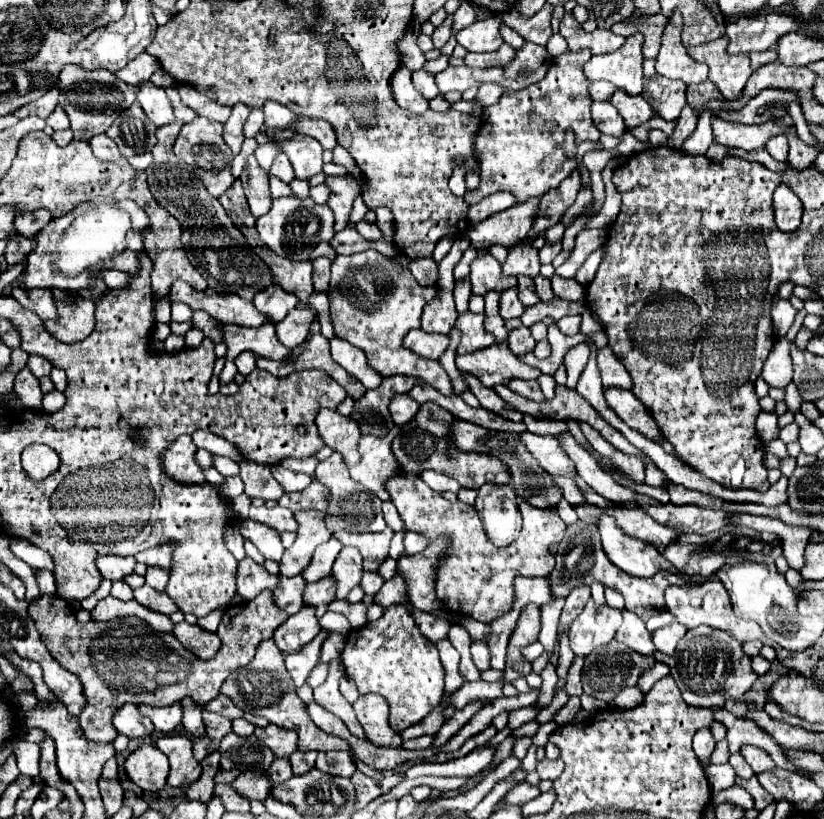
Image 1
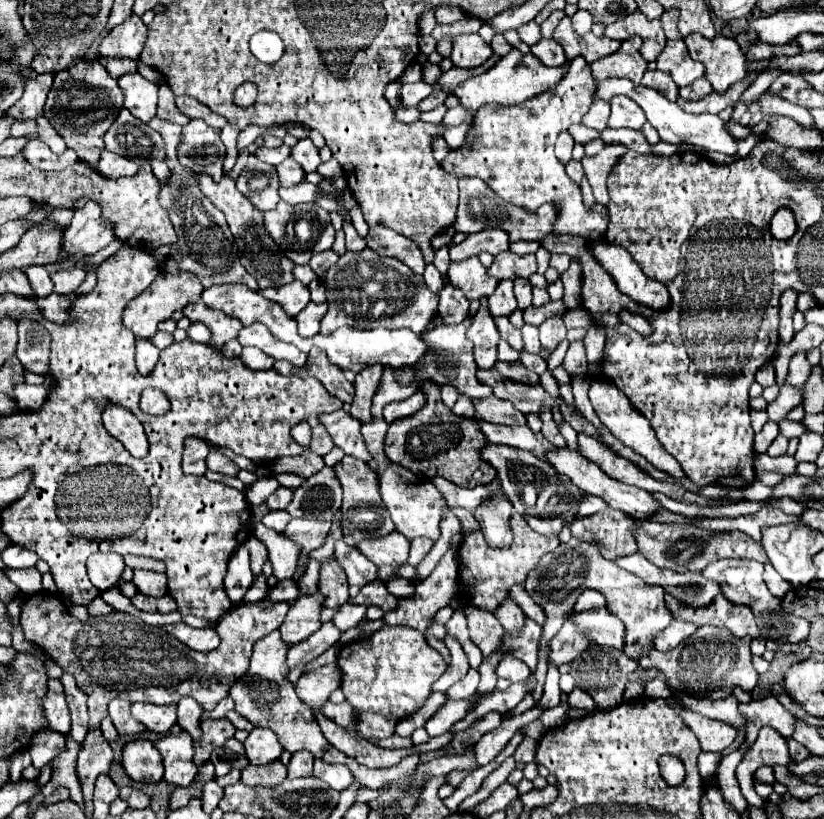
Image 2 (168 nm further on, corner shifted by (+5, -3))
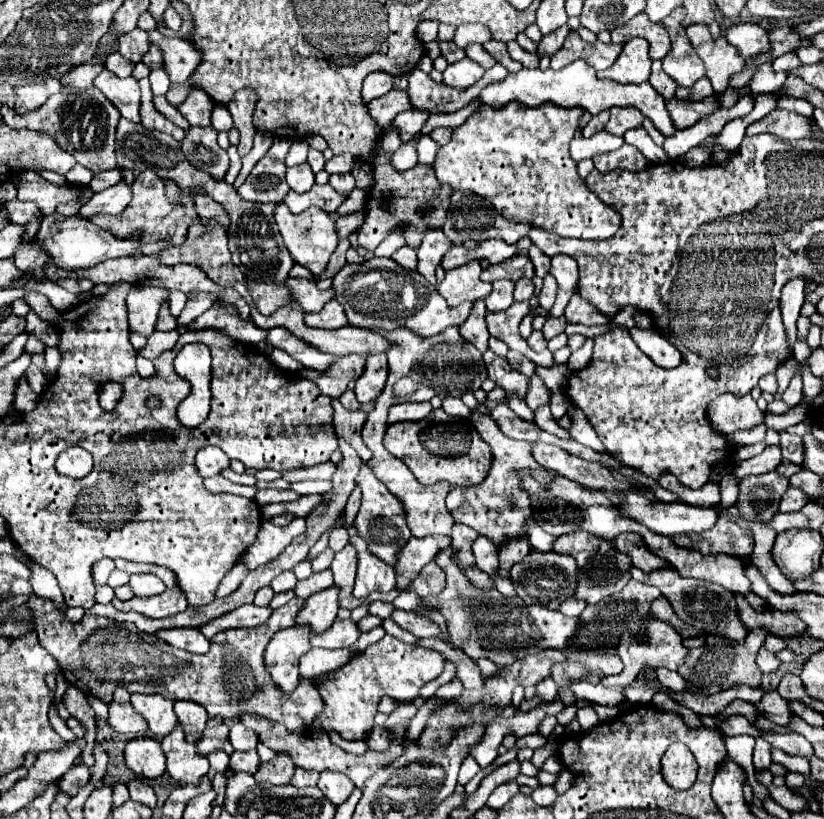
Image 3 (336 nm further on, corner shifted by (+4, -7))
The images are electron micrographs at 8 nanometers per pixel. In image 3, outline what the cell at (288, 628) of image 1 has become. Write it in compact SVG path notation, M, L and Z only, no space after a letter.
M329 587L325 591L319 591L315 595L311 595L305 603L305 607L299 611L297 615L297 625L309 625L313 629L313 633L323 633L337 617L337 609L339 609L339 589Z

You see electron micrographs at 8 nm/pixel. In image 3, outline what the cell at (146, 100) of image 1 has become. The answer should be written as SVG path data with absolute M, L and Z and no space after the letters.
M103 69L95 77L93 85L99 91L107 93L107 99L119 109L119 113L127 121L133 121L133 123L139 123L141 121L141 117L139 117L139 97L141 97L141 91L139 91L137 79L133 79L133 77L119 79L109 69Z

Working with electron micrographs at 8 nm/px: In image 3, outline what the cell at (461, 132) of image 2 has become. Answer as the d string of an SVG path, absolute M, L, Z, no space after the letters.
M573 61L571 65L553 71L541 71L541 69L521 69L519 73L509 73L505 81L489 85L481 91L481 103L487 103L491 107L501 107L509 101L519 101L527 107L539 107L547 101L561 105L561 107L581 107L587 109L591 115L597 115L603 109L611 107L637 107L645 117L653 121L653 125L665 135L673 135L675 127L673 121L665 109L665 99L655 93L655 89L649 83L639 83L639 85L621 85L611 79L597 79L595 69L585 65L583 61Z

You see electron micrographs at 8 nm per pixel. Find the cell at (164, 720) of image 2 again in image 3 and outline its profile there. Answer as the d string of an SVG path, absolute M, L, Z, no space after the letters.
M133 693L131 705L135 707L137 713L141 713L145 717L145 721L149 723L149 731L157 737L165 737L177 725L173 703L169 699L157 695L157 693L155 695Z

